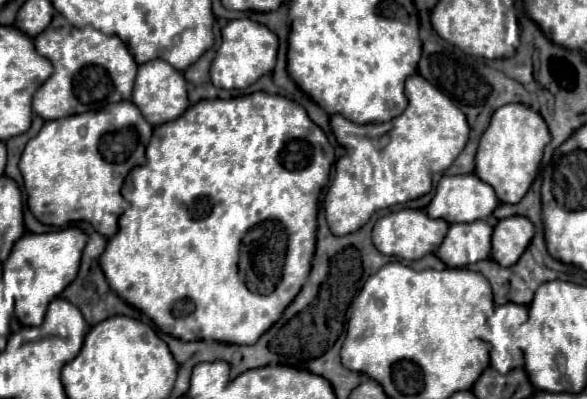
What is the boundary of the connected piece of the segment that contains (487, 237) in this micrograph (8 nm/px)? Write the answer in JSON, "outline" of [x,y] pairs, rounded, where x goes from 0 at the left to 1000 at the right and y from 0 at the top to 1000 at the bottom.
{"outline":[[[830,554],[772,559],[744,624],[744,644],[761,669],[792,669],[830,649],[836,634],[840,569]]]}

